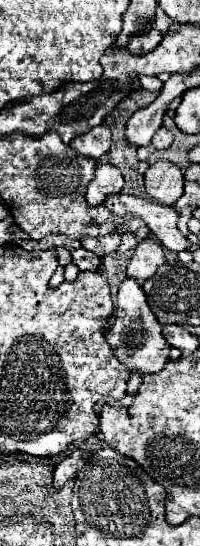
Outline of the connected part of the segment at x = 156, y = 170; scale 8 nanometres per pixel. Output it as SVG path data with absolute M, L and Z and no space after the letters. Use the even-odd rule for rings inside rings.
M157 161L145 171L145 189L161 205L175 205L183 195L183 173L171 161Z

